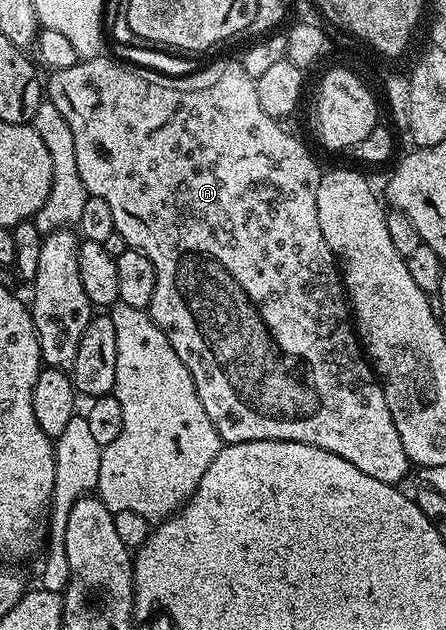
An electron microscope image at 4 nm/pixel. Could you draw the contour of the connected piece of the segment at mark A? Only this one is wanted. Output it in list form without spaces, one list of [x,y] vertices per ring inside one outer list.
[[[108,57],[86,58],[65,70],[52,70],[46,78],[46,98],[54,104],[54,108],[58,108],[58,112],[62,112],[62,120],[66,120],[66,124],[70,124],[70,132],[74,132],[78,176],[82,176],[82,184],[89,195],[106,200],[114,216],[116,233],[126,240],[129,248],[141,250],[150,264],[154,264],[156,279],[154,296],[147,308],[148,315],[158,328],[162,328],[162,332],[166,332],[166,340],[170,340],[170,348],[178,352],[178,360],[186,364],[194,380],[194,388],[198,388],[198,400],[202,400],[202,408],[206,408],[206,416],[210,416],[210,424],[214,424],[221,443],[250,440],[301,442],[314,448],[326,448],[326,452],[334,452],[334,456],[350,460],[354,468],[366,472],[366,476],[374,476],[374,480],[403,483],[410,469],[406,448],[402,448],[402,436],[398,436],[398,428],[394,428],[384,387],[354,329],[338,259],[332,253],[330,244],[326,244],[326,236],[322,236],[322,224],[318,224],[318,184],[322,167],[294,135],[287,134],[280,127],[283,125],[277,119],[262,112],[262,104],[258,104],[256,80],[246,72],[243,61],[221,57],[207,66],[201,66],[195,74],[177,76],[160,74],[157,70],[147,70],[144,66]]]

